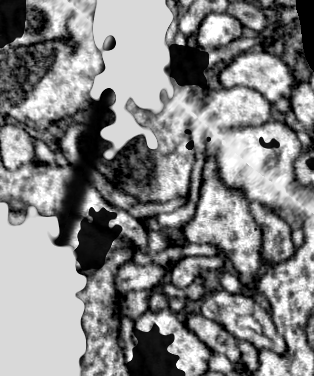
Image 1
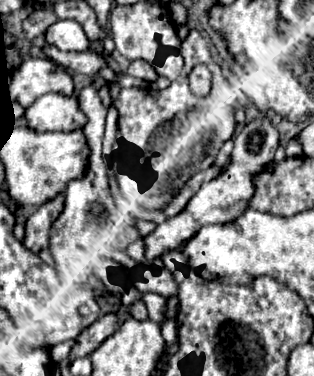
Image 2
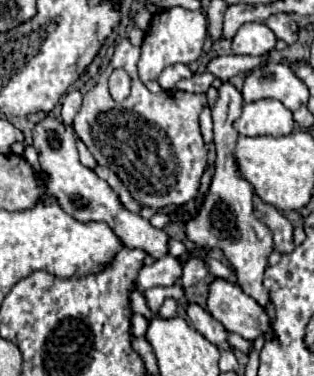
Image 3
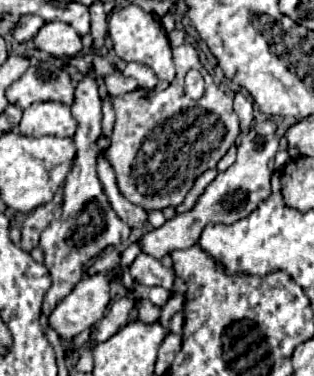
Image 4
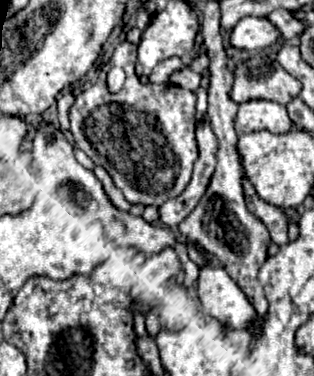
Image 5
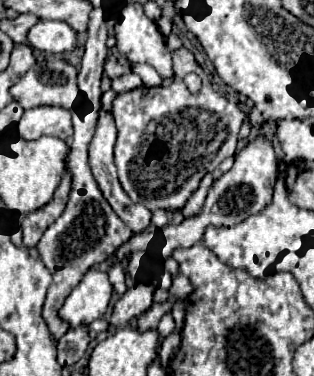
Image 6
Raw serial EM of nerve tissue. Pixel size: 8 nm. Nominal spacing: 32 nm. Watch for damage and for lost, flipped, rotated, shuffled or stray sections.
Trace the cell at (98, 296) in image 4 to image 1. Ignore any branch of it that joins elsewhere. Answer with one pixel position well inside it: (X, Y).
(243, 318)

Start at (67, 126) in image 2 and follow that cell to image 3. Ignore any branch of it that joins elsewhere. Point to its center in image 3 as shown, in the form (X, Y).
(266, 117)

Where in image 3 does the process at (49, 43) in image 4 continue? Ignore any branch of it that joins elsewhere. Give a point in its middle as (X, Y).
(254, 39)

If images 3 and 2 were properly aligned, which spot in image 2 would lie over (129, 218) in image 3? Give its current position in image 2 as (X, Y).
(179, 223)

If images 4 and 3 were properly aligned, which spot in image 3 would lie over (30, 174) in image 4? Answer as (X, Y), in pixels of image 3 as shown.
(283, 174)

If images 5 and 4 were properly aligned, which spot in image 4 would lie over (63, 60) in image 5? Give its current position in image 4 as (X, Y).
(246, 64)

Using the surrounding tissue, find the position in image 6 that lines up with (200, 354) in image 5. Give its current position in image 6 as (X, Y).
(119, 351)

